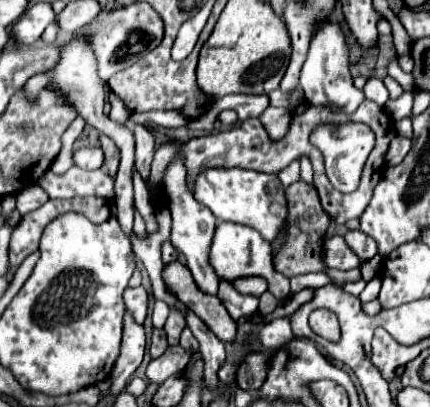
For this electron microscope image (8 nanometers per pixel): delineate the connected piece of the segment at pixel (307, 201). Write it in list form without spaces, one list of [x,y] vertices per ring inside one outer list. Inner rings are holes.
[[[298,180],[292,186],[286,188],[286,200],[288,200],[288,222],[290,228],[286,232],[286,242],[280,248],[280,252],[274,256],[274,268],[276,272],[284,274],[286,278],[298,276],[298,274],[308,274],[308,272],[324,272],[332,278],[332,284],[342,288],[346,282],[358,280],[360,278],[360,268],[352,272],[342,272],[342,270],[328,270],[324,264],[324,236],[330,226],[330,216],[322,210],[318,192],[314,186]],[[298,222],[298,224],[296,224]]]

